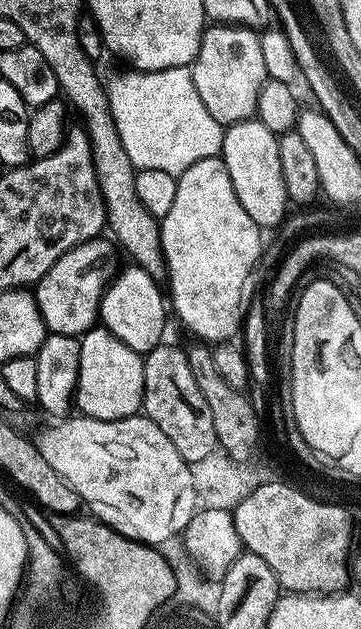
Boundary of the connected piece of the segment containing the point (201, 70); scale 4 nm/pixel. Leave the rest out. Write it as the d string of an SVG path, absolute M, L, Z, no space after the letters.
M209 26L200 42L196 60L190 66L194 89L198 89L198 97L202 97L202 105L206 105L214 121L227 125L241 123L255 116L258 93L268 74L262 58L260 36L253 28Z

